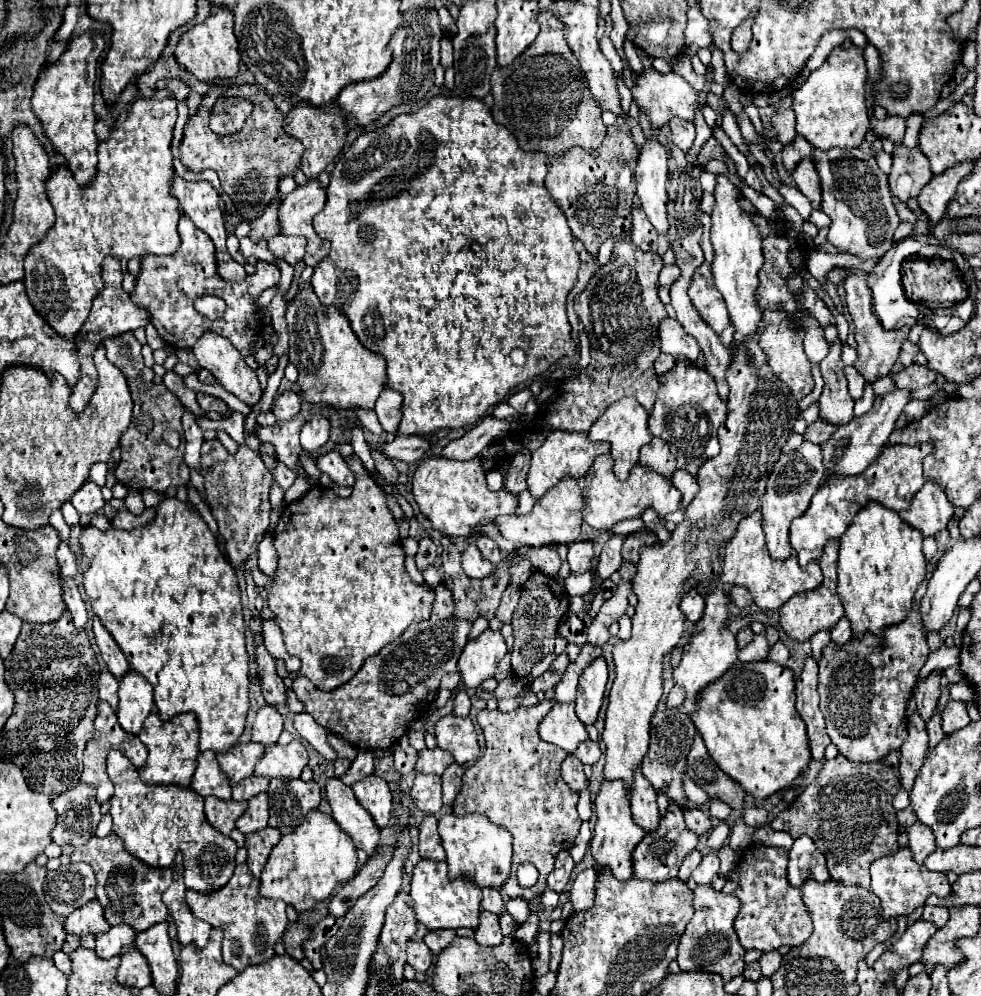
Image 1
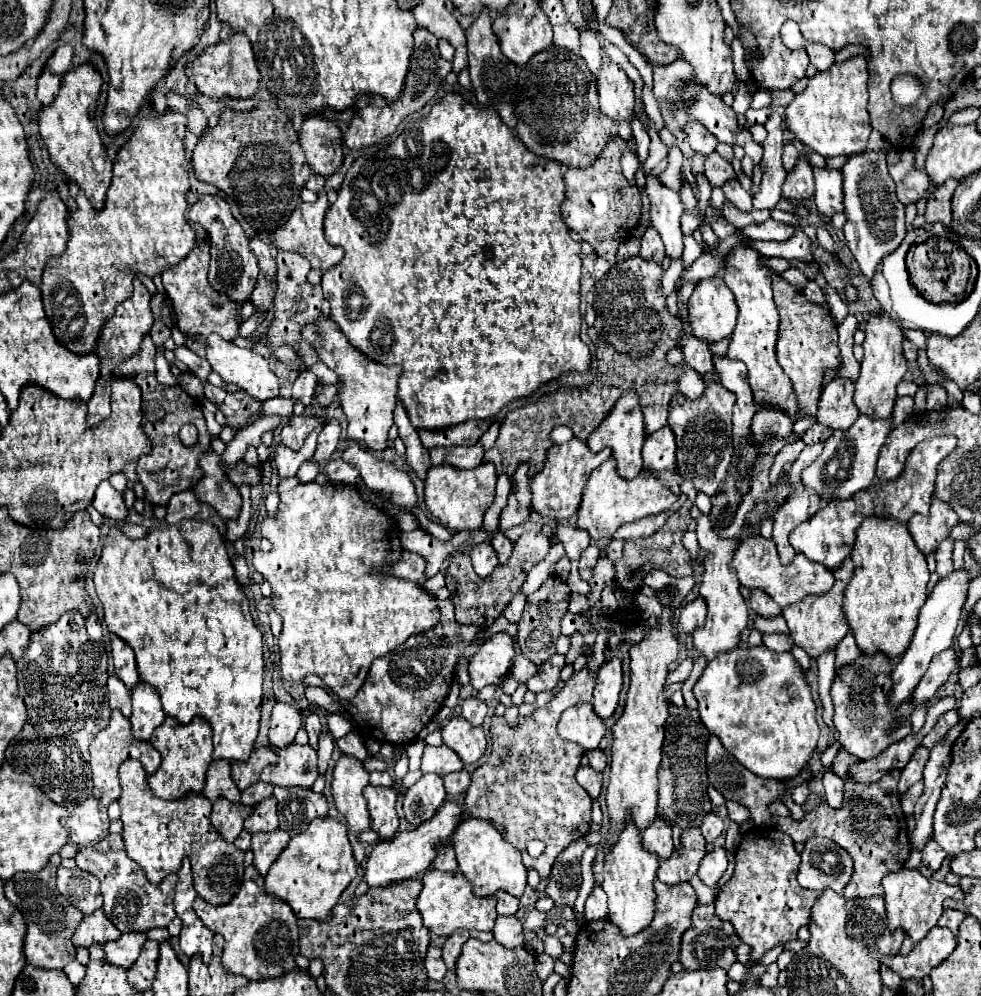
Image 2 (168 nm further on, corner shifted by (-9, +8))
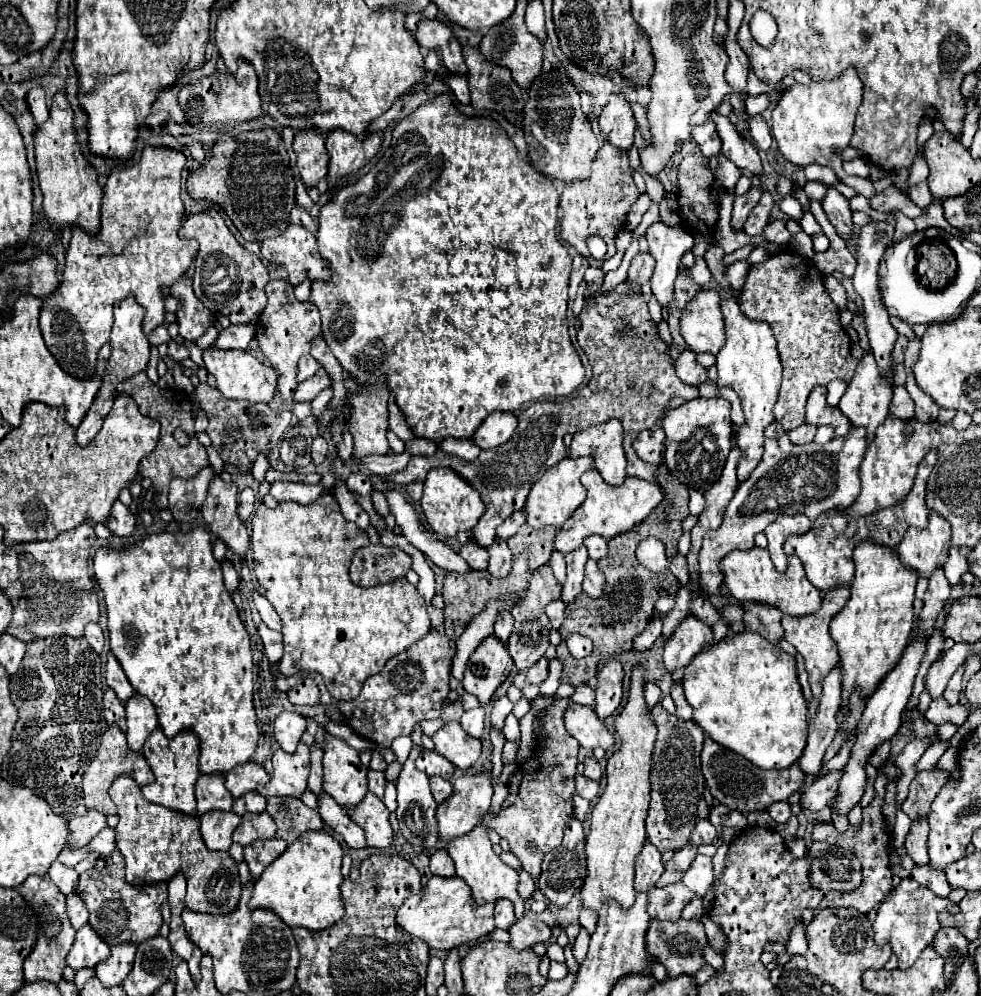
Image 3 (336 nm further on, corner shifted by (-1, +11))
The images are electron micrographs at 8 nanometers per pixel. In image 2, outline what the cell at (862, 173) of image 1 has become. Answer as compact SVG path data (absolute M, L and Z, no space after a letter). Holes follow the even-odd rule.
M859 152L851 154L841 168L843 174L843 204L847 222L843 234L849 250L859 262L861 272L871 280L879 260L899 248L905 238L905 206L897 200L895 182L889 176L885 152Z

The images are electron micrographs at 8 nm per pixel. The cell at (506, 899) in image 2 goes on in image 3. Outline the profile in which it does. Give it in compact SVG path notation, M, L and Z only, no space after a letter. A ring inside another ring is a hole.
M497 901L495 903L495 927L509 931L509 927L515 921L515 913L513 913L513 903L511 901Z

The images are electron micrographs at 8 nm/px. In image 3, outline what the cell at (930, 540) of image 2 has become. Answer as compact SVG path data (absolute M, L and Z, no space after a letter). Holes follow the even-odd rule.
M931 513L927 529L909 529L909 533L905 533L901 545L897 547L897 555L907 569L913 569L919 577L929 579L935 569L945 565L949 539L951 525L937 513Z

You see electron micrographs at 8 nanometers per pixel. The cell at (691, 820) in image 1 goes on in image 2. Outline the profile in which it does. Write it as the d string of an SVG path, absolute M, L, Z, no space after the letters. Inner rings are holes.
M709 812L707 816L703 816L703 824L701 824L701 834L705 836L707 842L713 842L721 832L723 832L725 824L719 816L715 816L713 812Z

